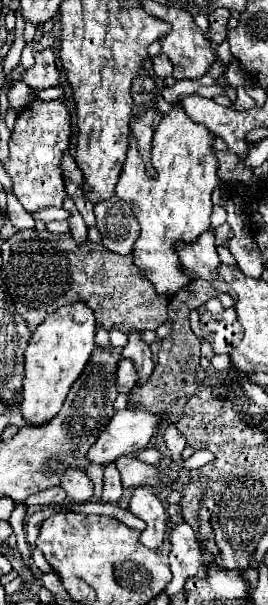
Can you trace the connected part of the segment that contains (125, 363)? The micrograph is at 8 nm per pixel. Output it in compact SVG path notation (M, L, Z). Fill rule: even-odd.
M120 359L118 361L118 371L116 371L116 387L118 393L128 393L136 383L136 371L132 367L130 359Z

